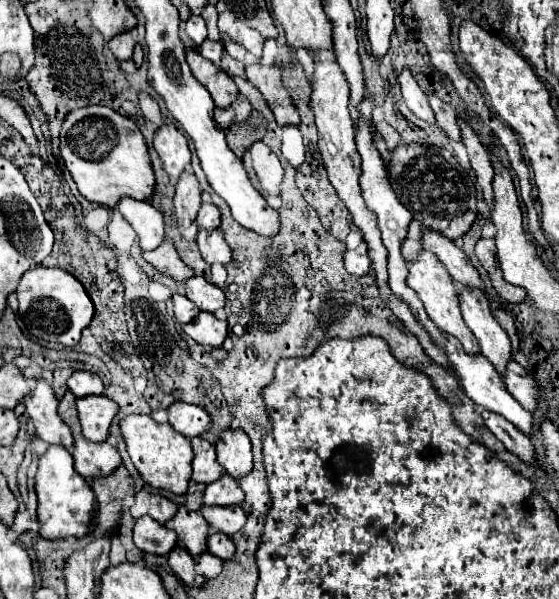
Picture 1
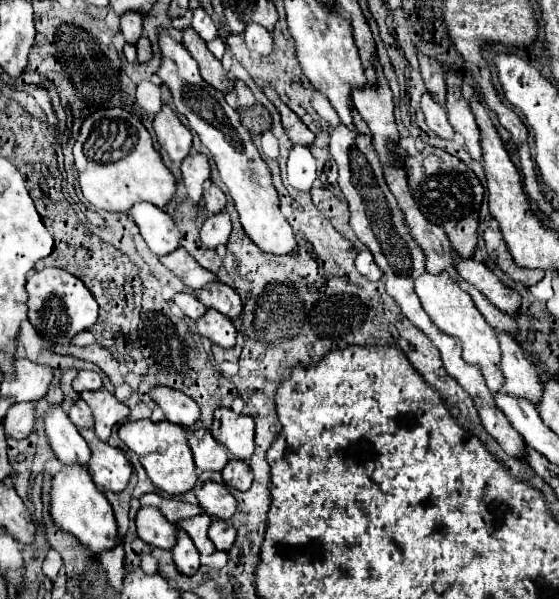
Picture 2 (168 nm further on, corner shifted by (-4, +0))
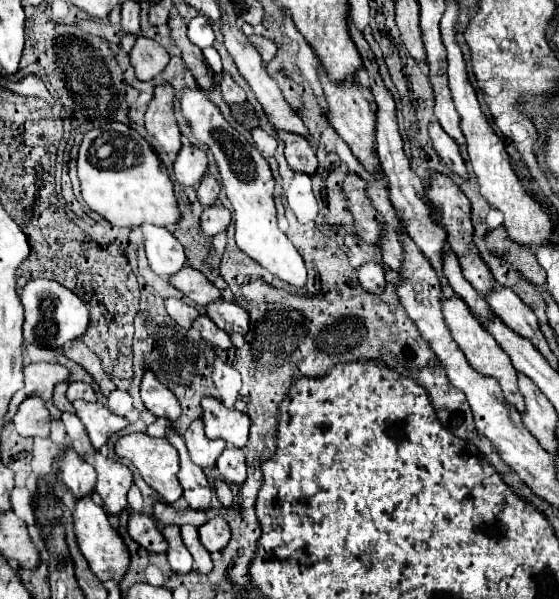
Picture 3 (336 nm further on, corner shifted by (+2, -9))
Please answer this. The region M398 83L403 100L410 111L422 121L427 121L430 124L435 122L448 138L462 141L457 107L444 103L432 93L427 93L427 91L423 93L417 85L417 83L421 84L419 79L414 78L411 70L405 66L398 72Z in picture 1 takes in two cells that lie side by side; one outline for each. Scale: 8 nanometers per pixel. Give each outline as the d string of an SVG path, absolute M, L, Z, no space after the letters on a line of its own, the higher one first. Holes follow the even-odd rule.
M404 66L398 72L398 83L407 108L419 117L419 119L422 119L422 121L433 124L435 117L428 101L429 93L427 91L423 93L419 89L419 85L417 85L417 83L421 84L419 79L414 78L411 70Z
M429 93L428 101L434 112L435 123L443 130L448 138L454 141L462 141L461 128L458 120L460 118L457 107L452 107L449 103L444 103L434 94Z

